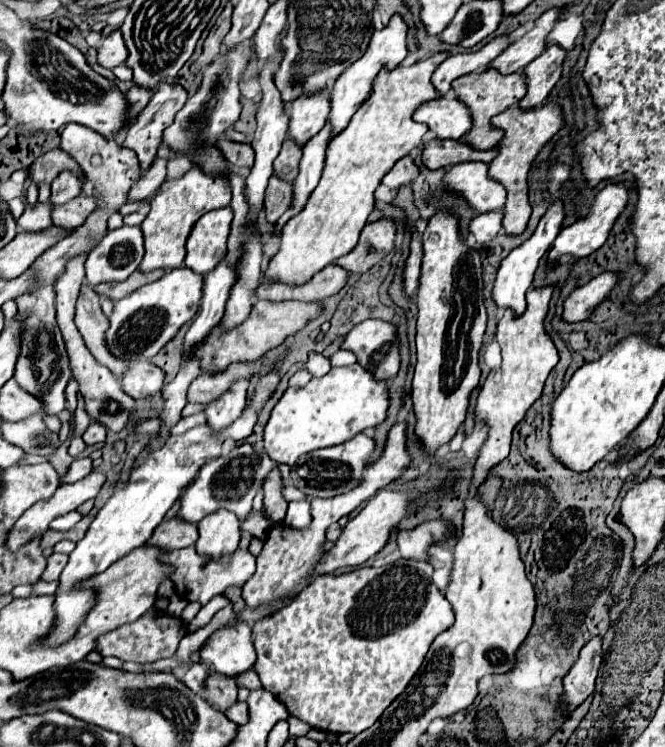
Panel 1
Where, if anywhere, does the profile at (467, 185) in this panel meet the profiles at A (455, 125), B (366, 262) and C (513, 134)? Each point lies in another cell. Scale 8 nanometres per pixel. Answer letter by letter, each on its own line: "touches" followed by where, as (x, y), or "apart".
A: apart
B: apart
C: touches (499, 184)

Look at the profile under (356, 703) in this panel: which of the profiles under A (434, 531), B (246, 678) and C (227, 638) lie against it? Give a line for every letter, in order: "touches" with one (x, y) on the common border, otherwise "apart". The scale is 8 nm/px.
A: touches (408, 558)
B: touches (258, 677)
C: touches (253, 646)

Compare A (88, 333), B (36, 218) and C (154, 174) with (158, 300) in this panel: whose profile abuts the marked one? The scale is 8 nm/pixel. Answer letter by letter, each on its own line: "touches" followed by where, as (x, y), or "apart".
A: touches (107, 346)
B: apart
C: apart

